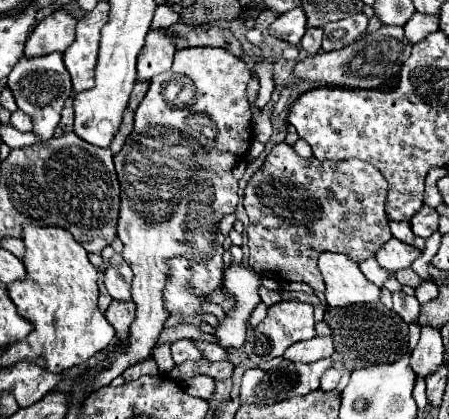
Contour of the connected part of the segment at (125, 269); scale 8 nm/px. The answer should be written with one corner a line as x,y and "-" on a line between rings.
114,254
110,258
110,266
104,272
104,284
108,294
114,300
130,300
130,284
132,284
132,270
124,262
120,254

